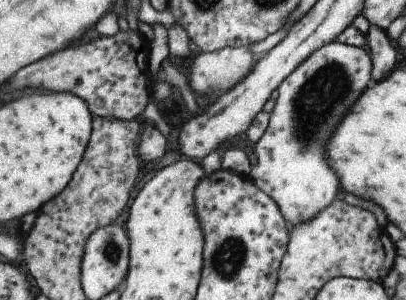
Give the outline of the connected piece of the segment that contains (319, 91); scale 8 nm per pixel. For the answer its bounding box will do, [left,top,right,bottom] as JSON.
[248,40,371,230]

